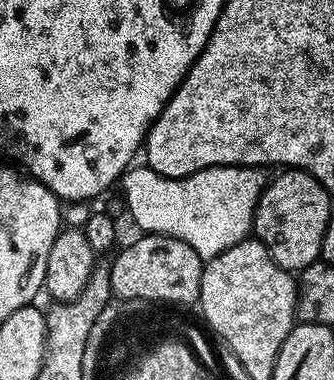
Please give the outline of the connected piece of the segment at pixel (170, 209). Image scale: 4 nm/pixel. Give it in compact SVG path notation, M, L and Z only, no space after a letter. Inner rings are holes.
M146 164L132 165L121 179L123 198L131 218L140 226L140 231L149 234L168 234L193 248L200 258L216 258L221 252L233 248L252 233L255 224L255 209L261 200L269 178L257 166L210 166L193 172L184 178L166 178L153 172Z

